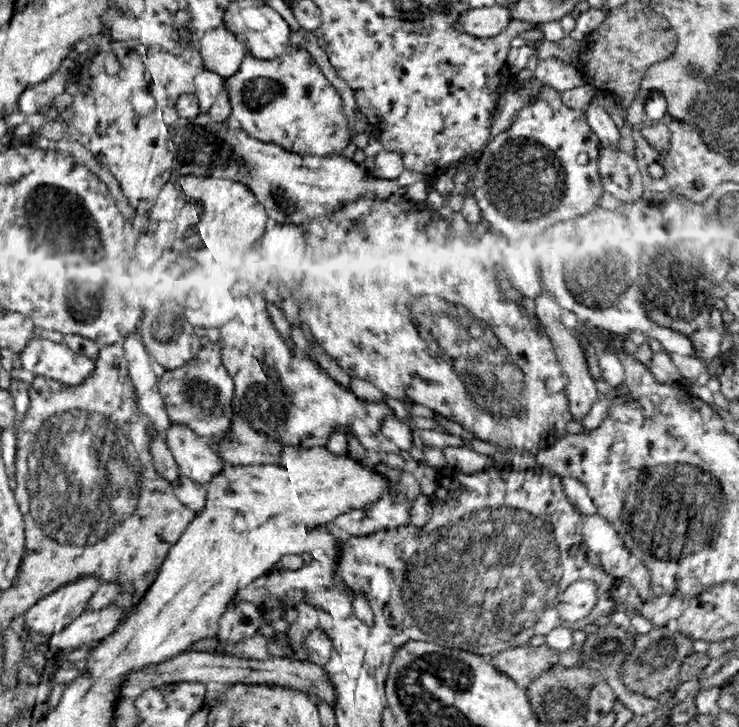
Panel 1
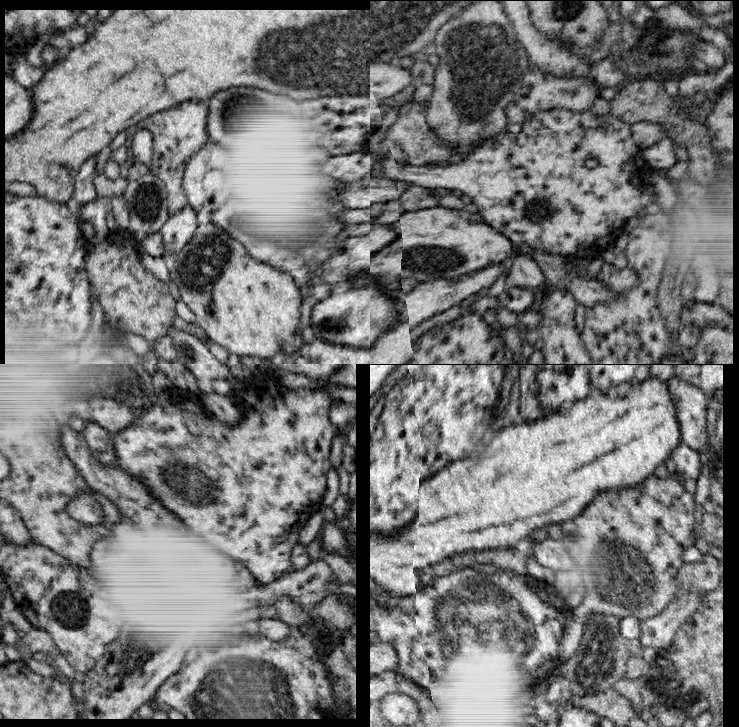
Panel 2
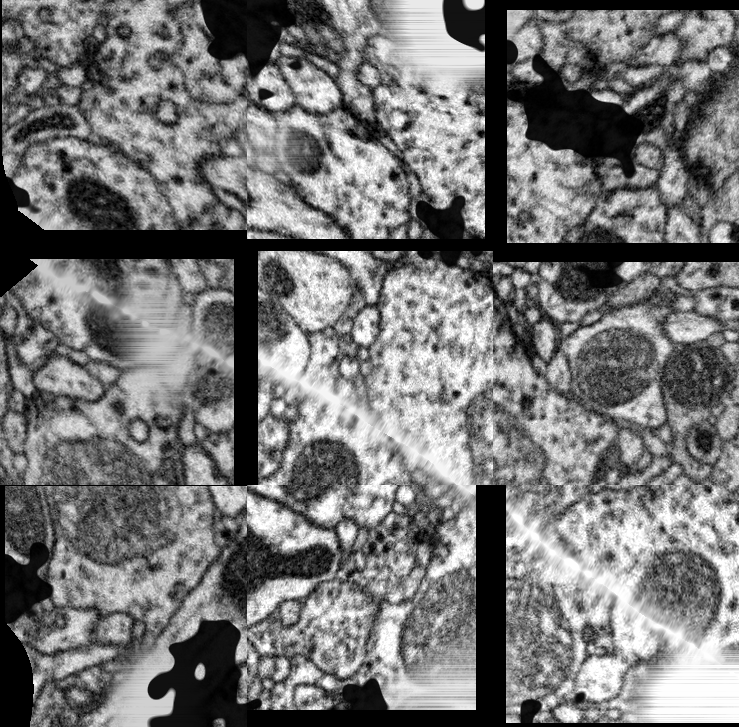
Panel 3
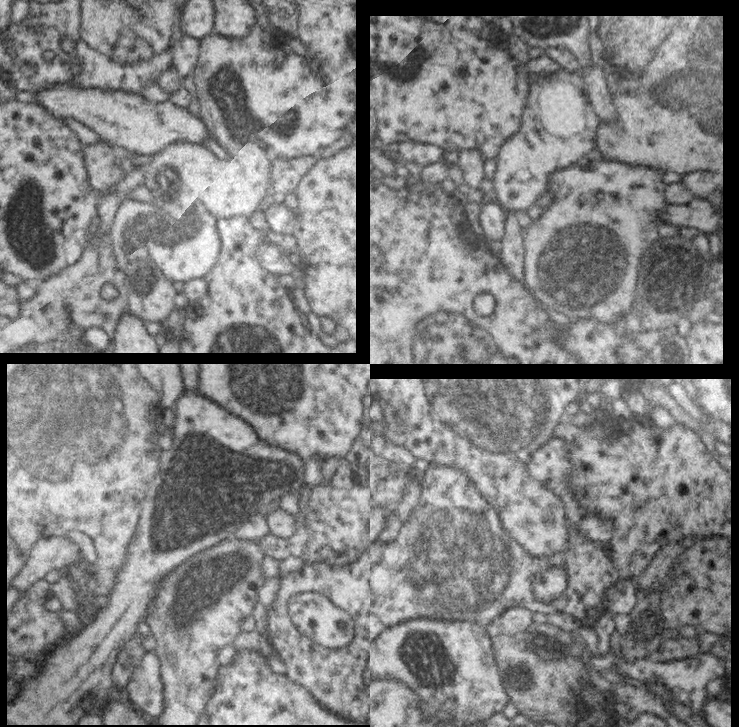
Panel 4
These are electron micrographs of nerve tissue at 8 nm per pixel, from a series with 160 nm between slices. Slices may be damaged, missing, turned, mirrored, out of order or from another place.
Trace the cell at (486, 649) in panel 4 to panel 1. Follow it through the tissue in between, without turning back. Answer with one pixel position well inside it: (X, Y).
(465, 722)

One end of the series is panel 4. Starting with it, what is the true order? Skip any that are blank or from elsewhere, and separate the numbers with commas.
4, 3, 1, 2

